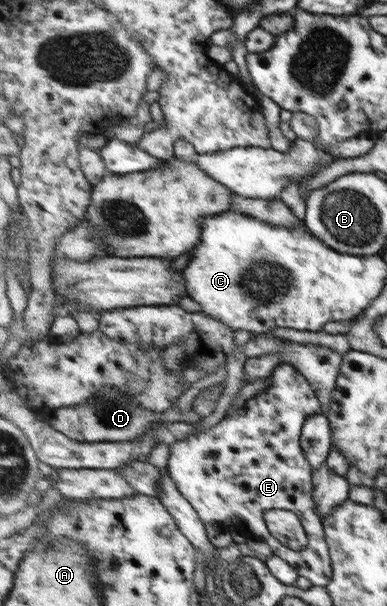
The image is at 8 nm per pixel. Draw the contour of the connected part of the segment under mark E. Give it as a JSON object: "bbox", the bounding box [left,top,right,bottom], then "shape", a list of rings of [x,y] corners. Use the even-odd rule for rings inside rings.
{"bbox":[167,363,333,587],"shape":[[[283,363],[280,366],[277,366],[277,369],[274,370],[274,372],[267,379],[269,385],[266,390],[263,390],[261,394],[247,400],[241,409],[236,411],[228,410],[227,414],[224,416],[224,419],[214,427],[203,429],[198,427],[199,422],[191,423],[196,432],[194,434],[189,434],[183,441],[178,441],[170,445],[170,456],[168,456],[167,470],[170,476],[177,482],[177,485],[183,492],[184,496],[199,512],[200,518],[204,521],[204,526],[208,526],[208,524],[214,524],[214,526],[219,526],[221,528],[225,526],[230,528],[230,531],[235,529],[239,533],[240,537],[243,535],[251,535],[254,538],[258,538],[271,547],[274,555],[286,559],[286,562],[289,562],[296,570],[298,570],[299,576],[305,576],[308,578],[308,580],[311,580],[313,586],[326,587],[330,584],[330,581],[333,578],[333,560],[330,554],[329,543],[326,542],[325,524],[323,522],[323,518],[317,513],[317,506],[315,505],[313,499],[314,469],[312,469],[312,465],[308,463],[308,459],[306,459],[306,452],[301,445],[302,432],[304,430],[304,426],[306,425],[306,421],[308,421],[310,417],[320,415],[322,413],[322,404],[320,404],[320,400],[318,400],[318,396],[316,392],[314,392],[314,388],[311,388],[311,382],[291,364]],[[272,509],[291,510],[299,516],[309,541],[304,549],[294,550],[288,548],[285,544],[280,543],[270,533],[270,530],[266,524],[265,512]]]}

